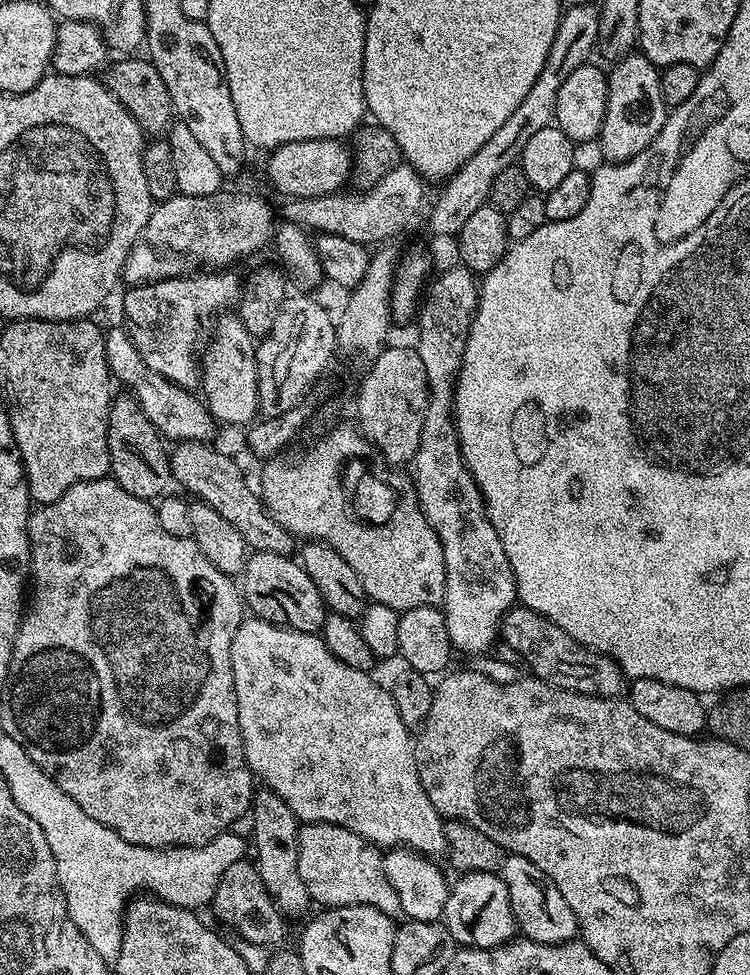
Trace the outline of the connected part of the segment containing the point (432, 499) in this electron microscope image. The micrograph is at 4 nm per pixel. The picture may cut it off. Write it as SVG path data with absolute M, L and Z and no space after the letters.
M454 264L454 267L444 271L434 280L435 278L427 287L416 318L416 323L418 322L416 349L426 369L428 405L426 418L422 422L422 434L418 438L418 450L415 458L410 462L410 475L412 483L416 485L416 493L422 510L442 542L442 554L446 562L446 594L442 611L446 618L446 630L450 634L450 642L457 653L482 652L478 654L484 654L488 652L487 648L498 640L504 615L517 603L518 597L514 570L506 558L506 550L502 550L498 530L494 530L492 519L488 517L484 495L481 494L480 487L476 485L476 480L464 461L454 419L456 380L461 362L464 360L469 326L476 315L479 283L475 273L460 264Z

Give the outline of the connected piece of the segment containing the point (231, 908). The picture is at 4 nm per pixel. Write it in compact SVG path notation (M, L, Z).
M245 858L234 862L234 866L230 866L226 874L222 874L222 882L214 894L210 908L211 911L216 911L217 918L230 931L237 932L235 935L241 940L266 949L271 949L281 943L279 940L284 936L286 917L280 911L280 907L273 902L262 882L260 872L251 859Z

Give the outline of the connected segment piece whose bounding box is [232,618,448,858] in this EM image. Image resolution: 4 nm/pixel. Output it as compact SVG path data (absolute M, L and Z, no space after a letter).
M246 618L238 626L232 643L232 669L234 670L234 690L238 702L238 722L242 730L244 753L253 777L263 787L274 790L286 806L295 814L297 820L304 824L333 824L346 830L354 830L362 838L384 850L393 848L411 848L429 858L440 858L448 851L446 834L444 833L445 817L426 798L426 790L420 781L420 765L416 763L417 749L414 747L414 736L402 722L398 714L398 706L394 706L394 698L387 687L384 688L369 673L354 670L354 666L346 666L346 662L338 662L334 654L323 642L319 635L311 632L299 632L293 628L280 628L265 620Z

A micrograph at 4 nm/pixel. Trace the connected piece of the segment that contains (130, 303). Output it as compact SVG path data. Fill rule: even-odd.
M204 270L191 276L175 276L169 280L155 280L149 284L132 286L124 296L124 316L128 319L126 331L142 361L152 371L156 371L179 388L196 390L201 387L200 369L202 353L206 347L206 337L213 327L214 321L221 315L222 310L237 303L242 291L241 277L236 277L232 270Z

